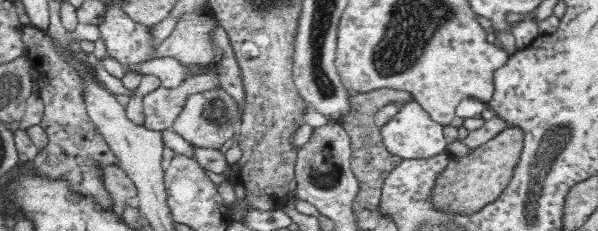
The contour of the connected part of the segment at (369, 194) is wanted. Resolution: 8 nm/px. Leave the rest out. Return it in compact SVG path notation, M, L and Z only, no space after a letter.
M388 87L374 89L370 93L351 94L350 104L352 105L352 111L340 122L350 136L352 170L360 183L360 191L356 199L354 199L354 205L352 205L354 212L379 208L379 203L382 201L383 182L386 181L386 177L390 177L390 171L402 161L400 157L394 156L387 150L386 144L383 143L382 139L382 128L374 123L374 114L378 113L378 109L388 105L388 103L401 104L413 102L414 100L414 96L407 91L398 91Z

